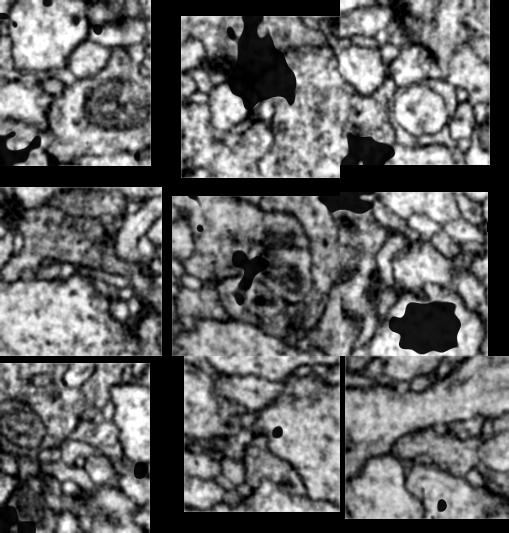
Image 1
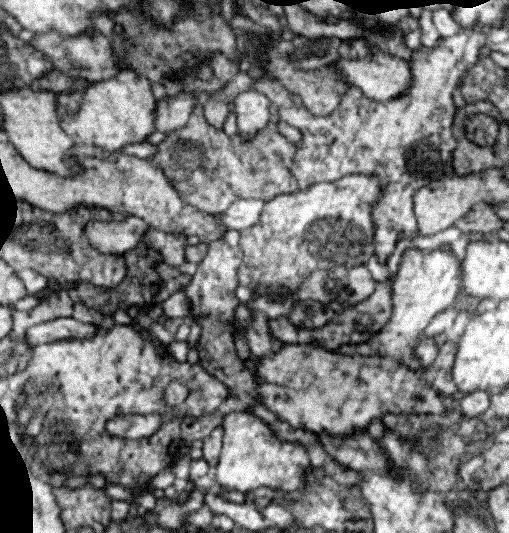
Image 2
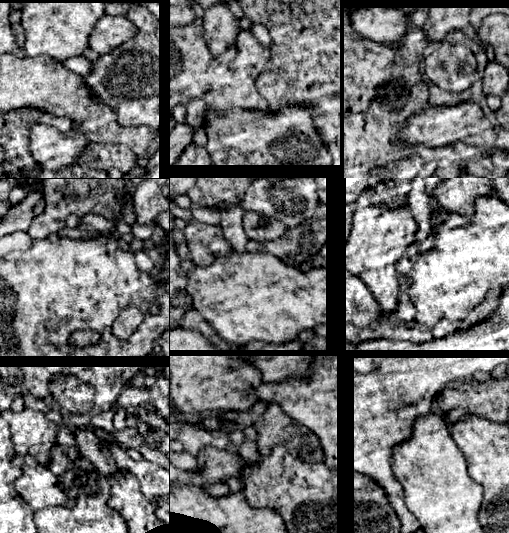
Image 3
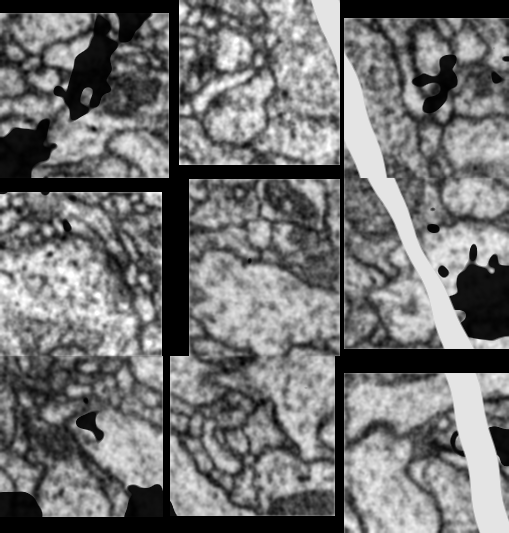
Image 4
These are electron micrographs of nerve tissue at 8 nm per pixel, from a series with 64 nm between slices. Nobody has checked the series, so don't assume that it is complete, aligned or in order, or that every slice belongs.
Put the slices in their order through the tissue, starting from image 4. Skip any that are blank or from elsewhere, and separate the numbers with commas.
4, 1, 3, 2

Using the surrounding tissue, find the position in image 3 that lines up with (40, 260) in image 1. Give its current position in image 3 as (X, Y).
(63, 216)

